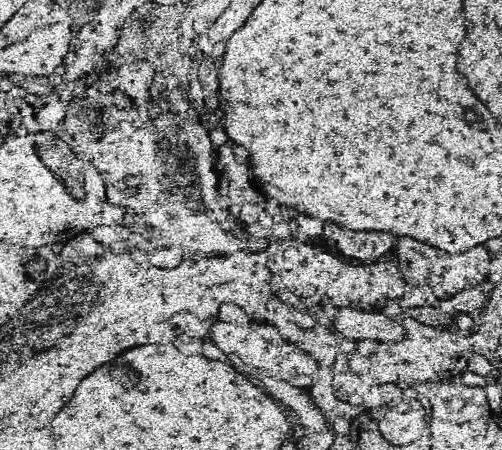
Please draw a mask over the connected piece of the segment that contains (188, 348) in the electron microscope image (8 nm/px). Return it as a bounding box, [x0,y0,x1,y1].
[175,335,201,355]

